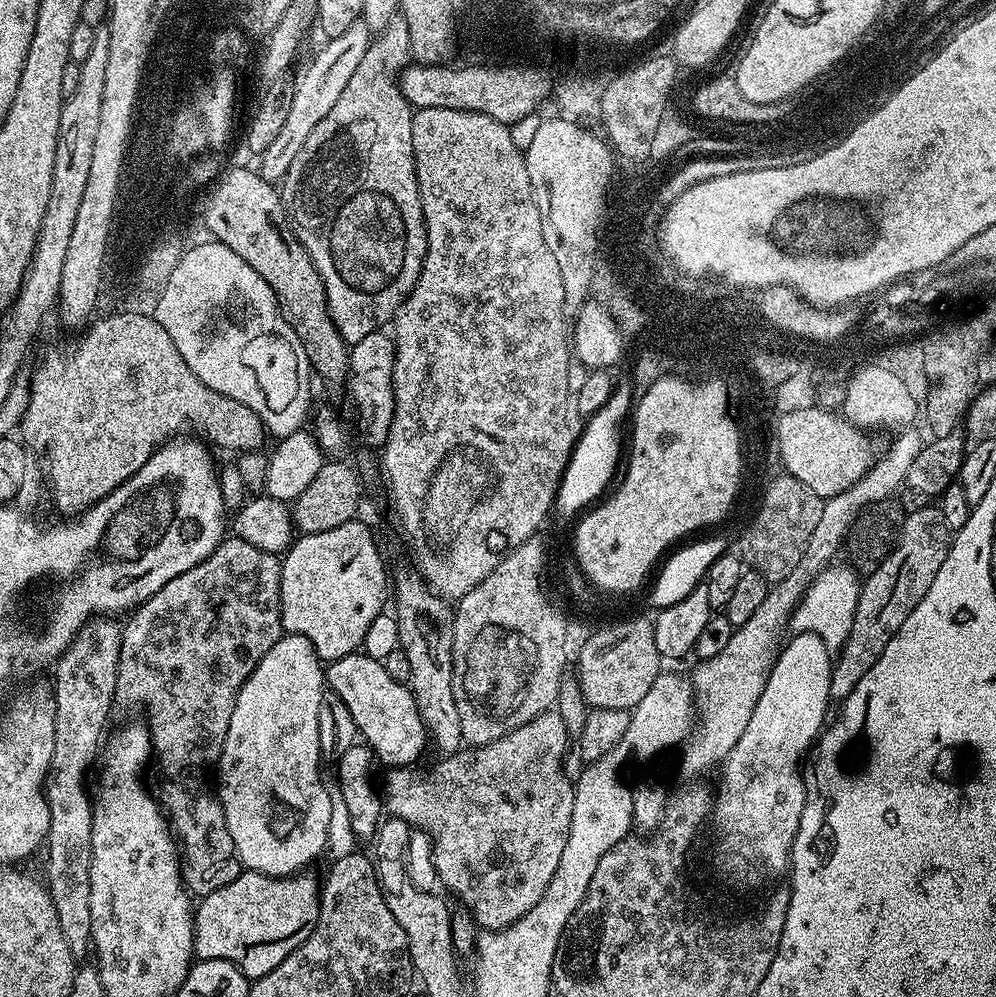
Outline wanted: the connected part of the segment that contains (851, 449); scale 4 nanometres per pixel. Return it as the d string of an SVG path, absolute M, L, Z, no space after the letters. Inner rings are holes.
M793 408L792 412L786 414L778 439L780 444L784 444L785 468L790 476L798 478L798 482L814 490L814 494L827 498L854 486L872 467L874 463L872 444L864 436L867 436L865 429L856 427L850 420L835 411L826 408Z

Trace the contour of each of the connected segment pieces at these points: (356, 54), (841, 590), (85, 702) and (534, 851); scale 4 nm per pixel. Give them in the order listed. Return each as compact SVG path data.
M362 20L351 24L345 33L338 36L329 37L320 50L313 56L310 64L299 76L296 86L293 85L289 102L286 106L286 121L282 126L281 133L278 134L270 147L263 155L263 160L259 166L259 174L267 183L279 183L288 172L298 156L298 151L302 150L302 145L310 132L314 130L318 123L322 122L326 115L330 114L330 109L338 102L339 95L345 90L346 85L353 77L354 71L358 68L358 63L362 62L365 52L372 41L372 33Z
M833 563L814 577L807 590L804 591L804 597L792 611L790 621L793 633L818 634L818 638L822 638L822 642L826 642L830 650L840 650L847 642L851 624L854 622L855 608L858 606L862 583L856 568L838 563Z
M93 618L84 625L78 635L72 640L72 644L60 657L55 665L56 680L54 679L54 695L56 697L56 714L54 716L54 758L50 758L50 766L48 767L48 775L44 777L44 797L50 806L50 830L48 831L48 839L46 841L46 852L48 848L48 876L46 875L46 883L49 892L52 895L55 909L58 910L58 922L62 925L62 934L66 937L66 944L70 946L72 956L76 961L83 961L83 956L90 952L92 942L92 923L90 922L90 858L92 857L92 831L94 830L94 822L92 821L93 801L90 799L90 792L84 789L84 775L88 772L88 767L92 763L97 763L98 757L102 752L102 745L106 740L108 728L108 715L114 712L116 703L116 687L118 686L118 660L120 658L120 634L122 631L119 623L115 624L112 618Z
M556 710L543 712L538 718L526 722L526 726L518 726L518 730L510 730L502 738L498 738L489 744L479 746L468 746L463 750L452 753L437 759L433 766L432 773L427 776L419 772L419 767L409 766L406 768L388 768L385 771L384 784L382 780L382 799L388 816L398 816L406 821L413 829L428 832L432 839L432 868L436 876L461 900L463 907L472 913L473 920L481 929L497 932L499 928L509 928L511 924L518 922L531 908L535 906L546 894L546 888L550 886L554 872L558 870L558 862L562 859L562 850L566 847L566 838L570 838L570 818L574 814L574 794L576 789L573 781L568 781L564 773L564 751L570 744L570 737L567 734L566 725L562 722Z

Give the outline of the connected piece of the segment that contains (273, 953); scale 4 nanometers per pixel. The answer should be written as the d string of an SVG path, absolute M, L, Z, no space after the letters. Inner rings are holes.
M241 871L226 886L214 890L195 905L194 956L201 960L225 960L240 968L249 981L262 978L282 962L306 938L310 938L316 920L320 917L322 888L309 874L294 876L267 876L261 872Z

